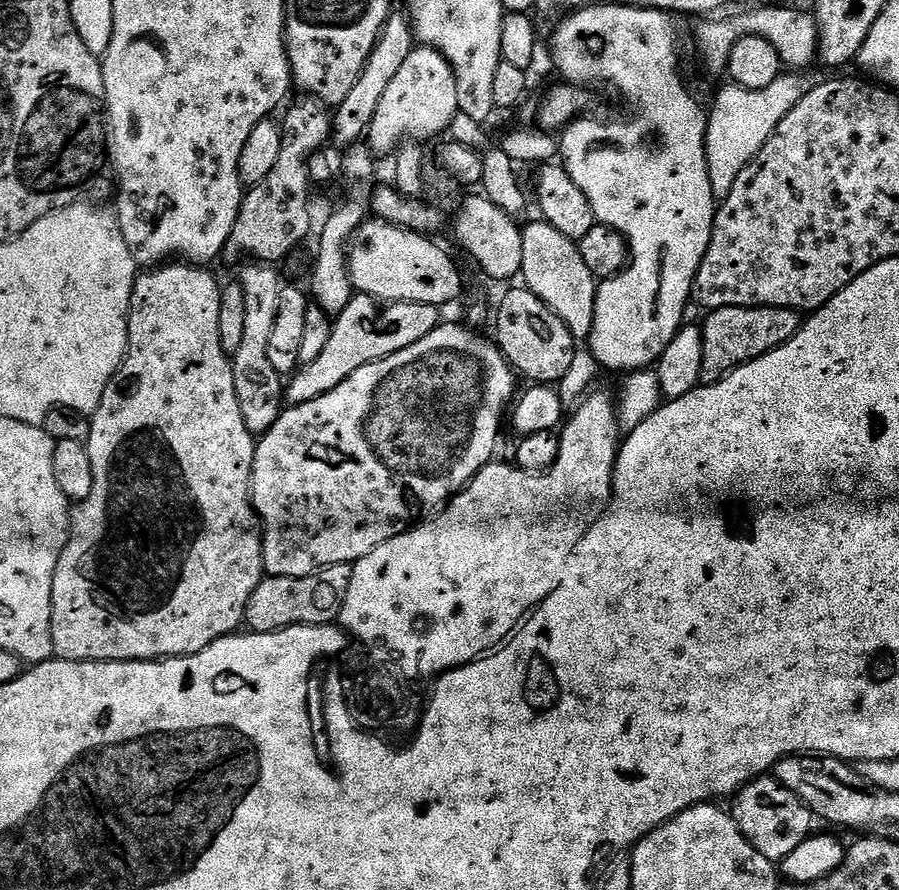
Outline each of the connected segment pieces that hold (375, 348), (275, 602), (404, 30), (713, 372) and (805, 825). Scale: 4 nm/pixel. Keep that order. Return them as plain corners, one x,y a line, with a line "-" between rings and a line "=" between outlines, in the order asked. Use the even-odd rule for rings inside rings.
353,295
350,306
342,310
332,321
330,342
314,362
303,365
287,381
286,400
289,405
310,402
346,382
354,370
366,366
372,360
381,360
390,354
398,354
398,350
406,350
406,346
414,346
421,338
426,338
430,330
434,330
442,322
441,309
435,304
419,304
418,302
402,302
401,304
384,304
379,312
377,301
371,296
=
339,564
338,566
330,566
329,568
317,568
314,574
309,576
270,576
265,575
261,580
260,585
254,590
254,594
250,594
250,602
246,606
244,611
244,618
247,627
254,632
277,632
283,628
289,628
290,626
298,626
299,624
336,624
340,618
340,611
344,605
344,599
346,598
346,590
350,586
350,578
352,577
352,565
=
393,11
384,24
384,29
380,31
378,42
358,78
358,82
354,82
350,94
346,94
346,98
342,98
342,102
335,105
332,112
332,140
337,145
359,144
367,137
368,127
372,125
372,119
378,110
378,102
382,102
382,94
386,94
386,86
390,86
391,80
398,74
402,62
406,62
406,58
410,58
413,47
414,33
411,19
403,11
=
718,308
707,313
702,323
702,374
704,384
717,384
728,373
754,358
785,344
800,329
801,313
792,308
=
761,778
744,785
731,797
730,815
738,830
767,860
779,862
791,854
797,846
813,835
814,817
812,812
790,790
783,788
775,778

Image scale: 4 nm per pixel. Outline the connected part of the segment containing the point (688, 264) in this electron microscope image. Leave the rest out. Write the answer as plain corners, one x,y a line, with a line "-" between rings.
594,2
589,8
577,8
567,13
557,23
560,25
552,32
552,60
556,63
557,70
564,75
561,77
567,83
573,86
609,84
610,87
617,88
620,91
621,98
628,103
628,109
621,116
614,117
613,120
588,120
589,118
573,120
567,128
563,129
558,140
559,159
562,161
562,167
570,174
570,178
574,178
574,186
578,186
578,190
582,190
582,194
586,194
597,221
618,230
628,241
630,263
625,267
624,271
603,281
596,289
593,328
586,339
587,347
590,349
597,365
601,369
609,368
612,372
620,372
619,374
651,369
656,361
660,359
660,355
666,350
666,346
670,346
676,331
685,323
684,311
687,310
688,304
690,305
692,300
692,287
696,281
702,258
710,246
712,227
716,221
718,200
712,194
708,174
708,155
704,146
704,135
708,133
709,109
705,105
703,108
692,97
692,92
688,89
688,84
684,81
683,74
680,73
680,28
676,23
678,23
677,17
670,12
659,12
653,8
635,8
634,6
626,6
623,2
616,2
616,4

